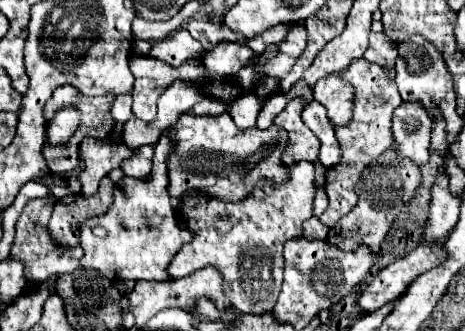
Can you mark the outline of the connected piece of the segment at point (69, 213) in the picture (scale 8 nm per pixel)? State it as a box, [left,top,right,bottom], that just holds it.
[48,179,116,247]

